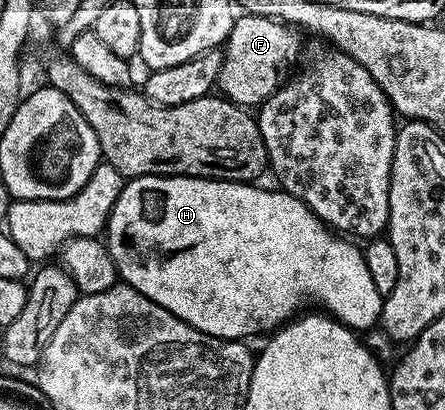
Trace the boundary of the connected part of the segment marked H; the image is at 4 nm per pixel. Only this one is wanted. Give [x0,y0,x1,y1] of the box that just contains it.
[104,177,384,341]

